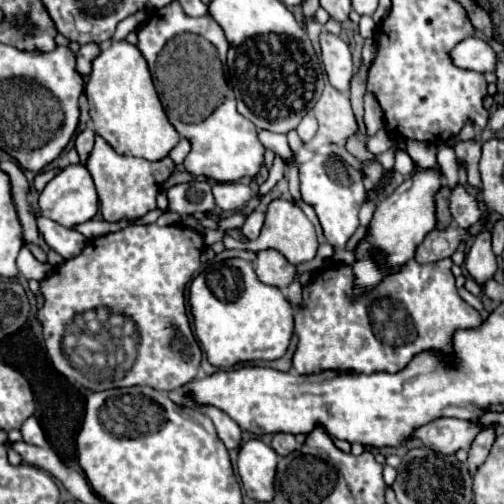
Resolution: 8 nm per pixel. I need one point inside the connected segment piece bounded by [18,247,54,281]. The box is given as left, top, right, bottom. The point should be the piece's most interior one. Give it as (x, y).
(30, 267)

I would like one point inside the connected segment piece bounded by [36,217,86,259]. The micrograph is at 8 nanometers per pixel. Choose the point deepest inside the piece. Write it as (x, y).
(66, 242)

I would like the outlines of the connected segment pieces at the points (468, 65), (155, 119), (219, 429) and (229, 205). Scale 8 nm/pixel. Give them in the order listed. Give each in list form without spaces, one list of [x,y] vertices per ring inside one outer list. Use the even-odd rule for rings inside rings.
[[[466,37],[460,41],[454,49],[450,49],[450,59],[460,69],[472,69],[472,71],[494,71],[496,55],[488,43],[476,37]]]
[[[112,41],[104,47],[92,63],[92,73],[84,93],[90,103],[90,117],[96,135],[112,145],[116,153],[144,157],[146,161],[160,161],[160,157],[168,157],[168,153],[178,145],[180,135],[168,121],[148,65],[134,45],[126,41]]]
[[[202,405],[200,411],[212,419],[218,437],[222,439],[222,443],[224,443],[228,449],[234,449],[234,447],[240,445],[242,429],[238,427],[238,423],[236,423],[234,419],[230,419],[224,411],[220,411],[220,409],[212,407],[212,405]]]
[[[216,183],[214,197],[216,197],[216,205],[222,211],[234,213],[252,199],[252,191],[248,185],[242,183]]]

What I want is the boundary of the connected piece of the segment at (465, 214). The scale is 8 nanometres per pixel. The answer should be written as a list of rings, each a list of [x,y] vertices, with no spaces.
[[[456,183],[456,187],[452,189],[448,207],[454,223],[464,231],[468,231],[474,223],[480,221],[480,209],[476,205],[476,199],[460,183]]]

